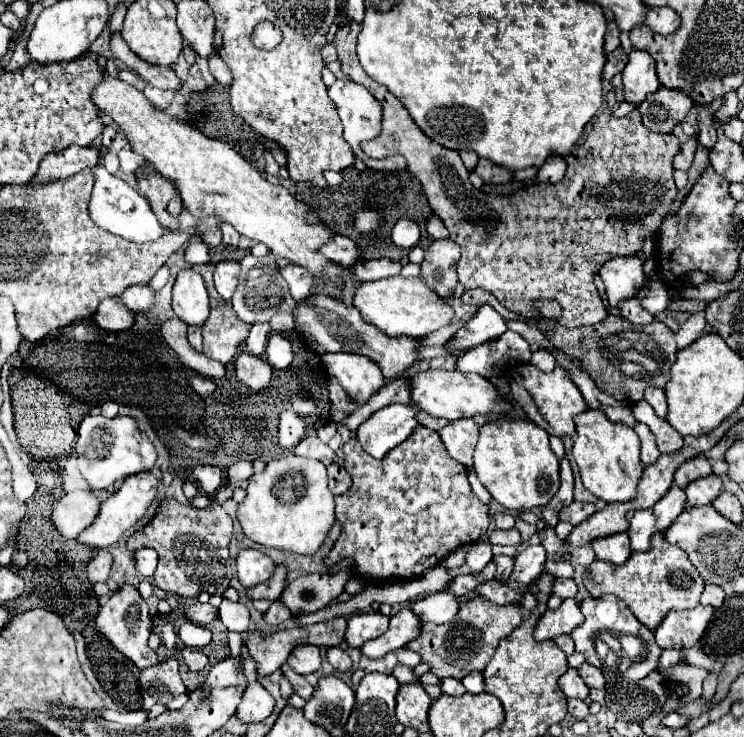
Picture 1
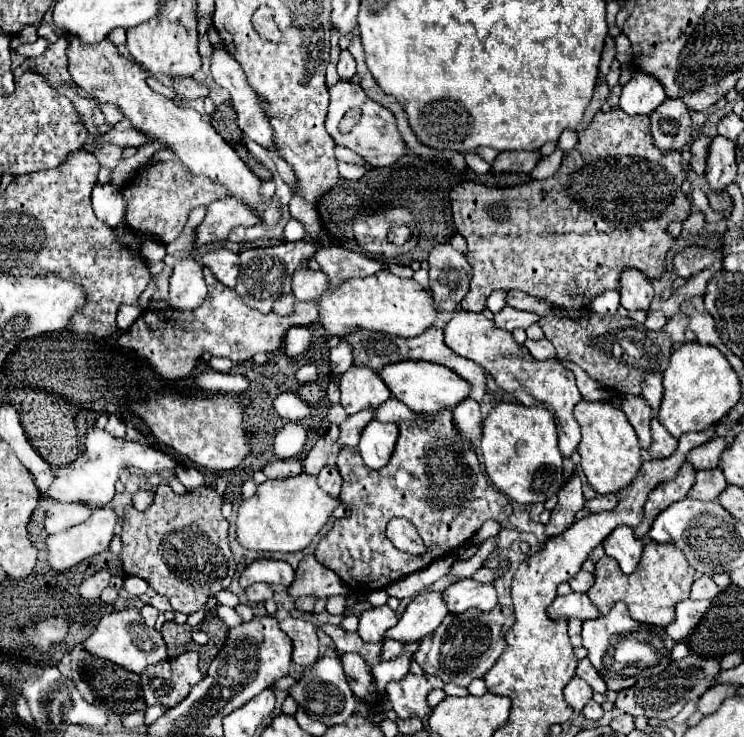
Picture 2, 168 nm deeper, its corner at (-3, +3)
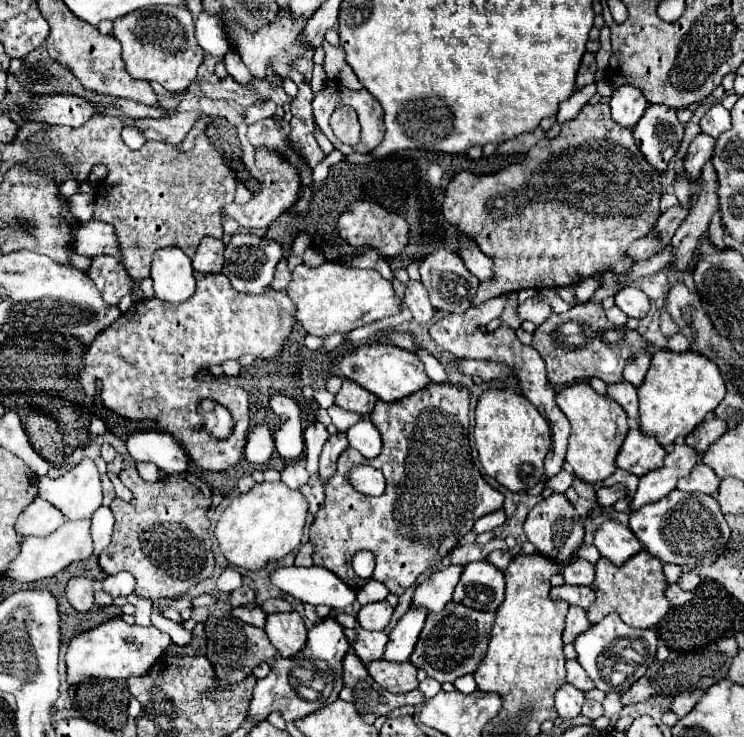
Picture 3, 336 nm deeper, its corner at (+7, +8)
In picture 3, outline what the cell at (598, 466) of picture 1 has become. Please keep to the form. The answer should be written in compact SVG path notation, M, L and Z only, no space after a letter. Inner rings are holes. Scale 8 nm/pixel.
M576 382L572 386L562 388L556 394L556 404L566 414L572 424L566 462L572 466L574 474L588 484L598 484L614 474L616 470L616 452L620 452L620 444L624 442L630 424L626 412L614 400L596 394L588 384Z

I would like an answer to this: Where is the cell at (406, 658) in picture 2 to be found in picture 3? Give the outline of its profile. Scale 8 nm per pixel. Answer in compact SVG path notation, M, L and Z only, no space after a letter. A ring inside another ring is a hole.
M408 610L398 624L394 626L394 630L388 634L390 640L386 644L384 656L382 660L388 662L406 662L410 658L410 654L414 652L416 640L420 636L420 630L424 626L426 620L426 612L424 610Z

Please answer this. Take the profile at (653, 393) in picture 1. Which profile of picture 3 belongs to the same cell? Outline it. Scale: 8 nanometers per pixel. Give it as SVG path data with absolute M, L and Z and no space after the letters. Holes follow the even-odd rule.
M640 354L640 356L632 358L626 364L626 368L624 368L624 380L630 382L634 388L640 388L648 368L650 368L650 354Z

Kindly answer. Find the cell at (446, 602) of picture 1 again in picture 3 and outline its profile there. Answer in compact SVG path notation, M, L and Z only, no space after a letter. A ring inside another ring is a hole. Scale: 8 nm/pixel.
M486 560L464 566L454 602L474 610L496 610L504 600L504 574Z

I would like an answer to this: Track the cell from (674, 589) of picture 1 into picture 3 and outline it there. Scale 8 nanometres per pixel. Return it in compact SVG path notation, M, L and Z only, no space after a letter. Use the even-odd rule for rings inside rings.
M640 550L620 568L616 568L608 558L600 558L596 562L596 578L592 582L596 600L588 608L588 620L596 624L606 614L618 612L628 626L656 628L656 624L670 612L670 602L664 596L666 586L668 586L668 580L664 574L664 562L656 560L656 556L652 556L648 550Z

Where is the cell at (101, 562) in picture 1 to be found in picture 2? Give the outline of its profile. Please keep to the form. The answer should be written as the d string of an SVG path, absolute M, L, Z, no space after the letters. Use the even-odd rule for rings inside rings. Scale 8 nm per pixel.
M98 571L78 587L78 593L88 603L96 603L100 599L102 591L108 587L108 581L110 581L110 573L108 571Z

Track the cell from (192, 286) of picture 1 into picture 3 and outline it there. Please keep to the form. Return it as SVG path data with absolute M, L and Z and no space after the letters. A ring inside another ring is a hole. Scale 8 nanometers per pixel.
M160 248L152 260L152 280L158 300L184 302L194 294L192 260L180 248Z

